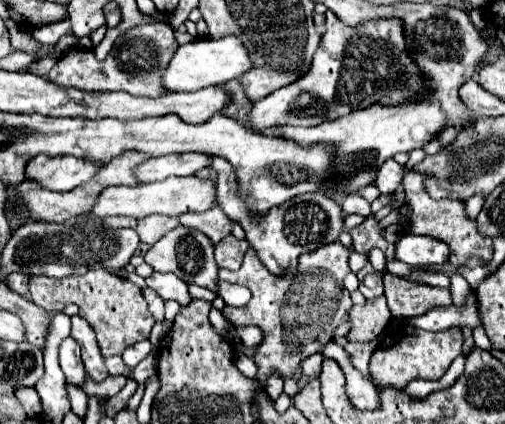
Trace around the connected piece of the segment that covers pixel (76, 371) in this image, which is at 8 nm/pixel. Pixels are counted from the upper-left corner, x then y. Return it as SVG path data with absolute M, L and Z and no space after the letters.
M68 337L60 343L60 367L66 375L66 381L72 381L72 385L82 385L86 377L86 369L80 357L80 347L76 345L76 339Z

